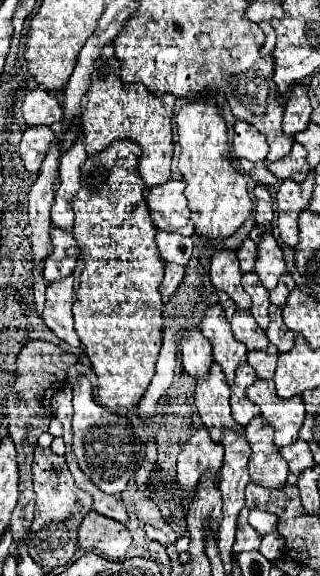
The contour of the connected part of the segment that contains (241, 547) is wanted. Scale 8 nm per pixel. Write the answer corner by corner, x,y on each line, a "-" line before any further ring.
243,508
239,512
239,518
237,518
237,536
235,536
235,544
233,544
235,554
249,552
249,550
259,550
259,544
261,544
261,536
249,526
247,514
249,514
249,510

